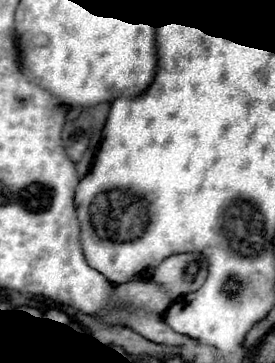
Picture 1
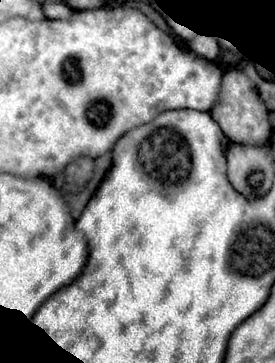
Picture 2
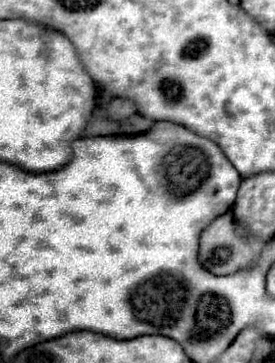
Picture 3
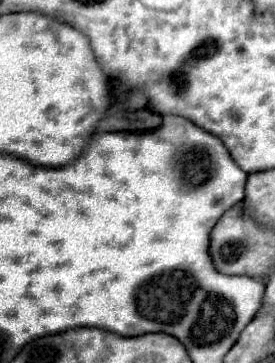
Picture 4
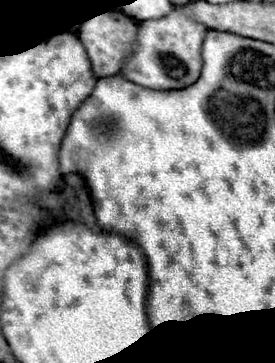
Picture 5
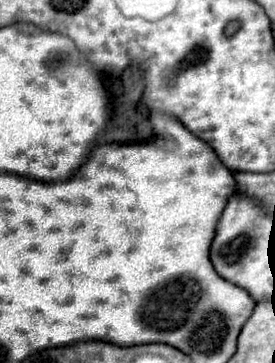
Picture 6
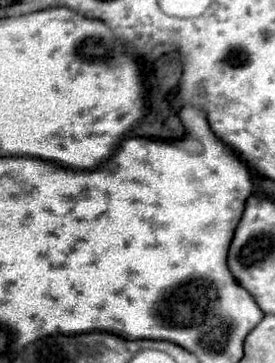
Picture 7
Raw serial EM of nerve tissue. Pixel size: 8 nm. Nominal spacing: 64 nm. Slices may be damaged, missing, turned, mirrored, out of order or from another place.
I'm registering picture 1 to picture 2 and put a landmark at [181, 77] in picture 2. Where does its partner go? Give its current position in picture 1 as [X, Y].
[61, 282]

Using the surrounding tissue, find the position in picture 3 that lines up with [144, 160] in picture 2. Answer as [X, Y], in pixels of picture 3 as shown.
[162, 158]

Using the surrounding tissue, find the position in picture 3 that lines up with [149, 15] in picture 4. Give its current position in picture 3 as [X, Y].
[141, 18]

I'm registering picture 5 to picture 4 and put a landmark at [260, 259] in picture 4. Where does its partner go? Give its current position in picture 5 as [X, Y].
[178, 42]

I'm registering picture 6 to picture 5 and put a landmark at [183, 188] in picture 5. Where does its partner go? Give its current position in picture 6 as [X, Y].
[107, 235]

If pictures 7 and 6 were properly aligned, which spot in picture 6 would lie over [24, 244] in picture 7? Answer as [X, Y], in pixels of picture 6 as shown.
[12, 261]

